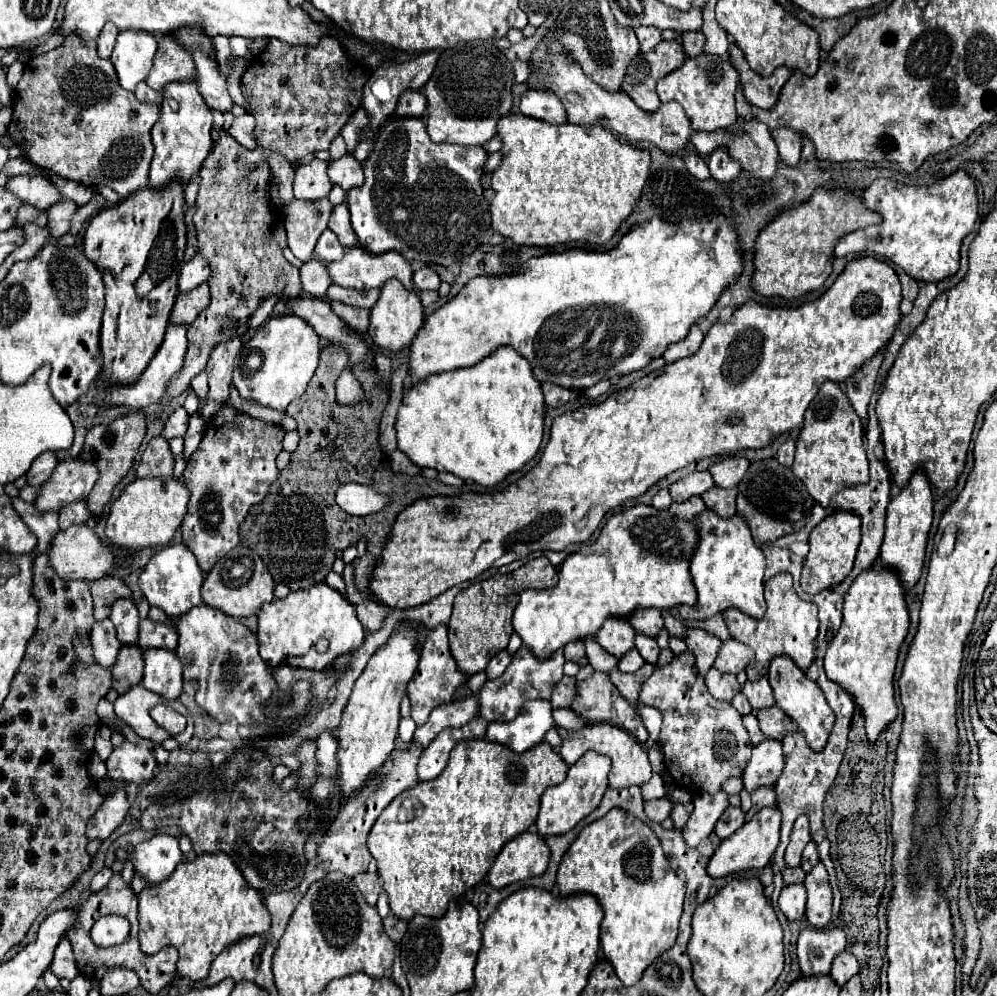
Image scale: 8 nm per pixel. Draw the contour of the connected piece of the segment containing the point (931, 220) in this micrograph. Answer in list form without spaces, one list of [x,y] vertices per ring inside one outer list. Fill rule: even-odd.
[[[957,170],[929,186],[907,186],[879,178],[865,190],[863,202],[867,208],[879,212],[883,222],[855,230],[847,234],[847,238],[841,238],[835,246],[835,256],[847,256],[859,250],[877,254],[895,262],[919,282],[939,282],[959,270],[961,242],[979,218],[975,182],[965,170]]]

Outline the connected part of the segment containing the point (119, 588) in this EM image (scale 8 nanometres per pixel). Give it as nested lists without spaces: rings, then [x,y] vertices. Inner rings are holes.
[[[107,576],[91,584],[93,604],[95,604],[95,620],[105,620],[111,614],[111,606],[119,598],[131,598],[131,590],[127,584],[115,576]]]

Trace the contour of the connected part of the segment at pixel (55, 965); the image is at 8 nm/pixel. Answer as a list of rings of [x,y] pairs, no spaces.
[[[63,938],[55,950],[55,958],[51,962],[51,968],[49,968],[57,978],[67,978],[67,980],[73,980],[75,976],[79,976],[79,970],[77,970],[77,964],[75,964],[75,958],[73,958],[73,952],[71,952],[71,944],[67,938]]]

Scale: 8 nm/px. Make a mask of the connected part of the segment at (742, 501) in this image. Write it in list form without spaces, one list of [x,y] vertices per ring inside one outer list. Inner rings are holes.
[[[777,460],[751,462],[745,478],[737,486],[737,512],[749,524],[757,546],[775,542],[793,530],[801,530],[813,504],[815,500],[805,490],[805,484],[793,474],[791,468],[781,466]]]

